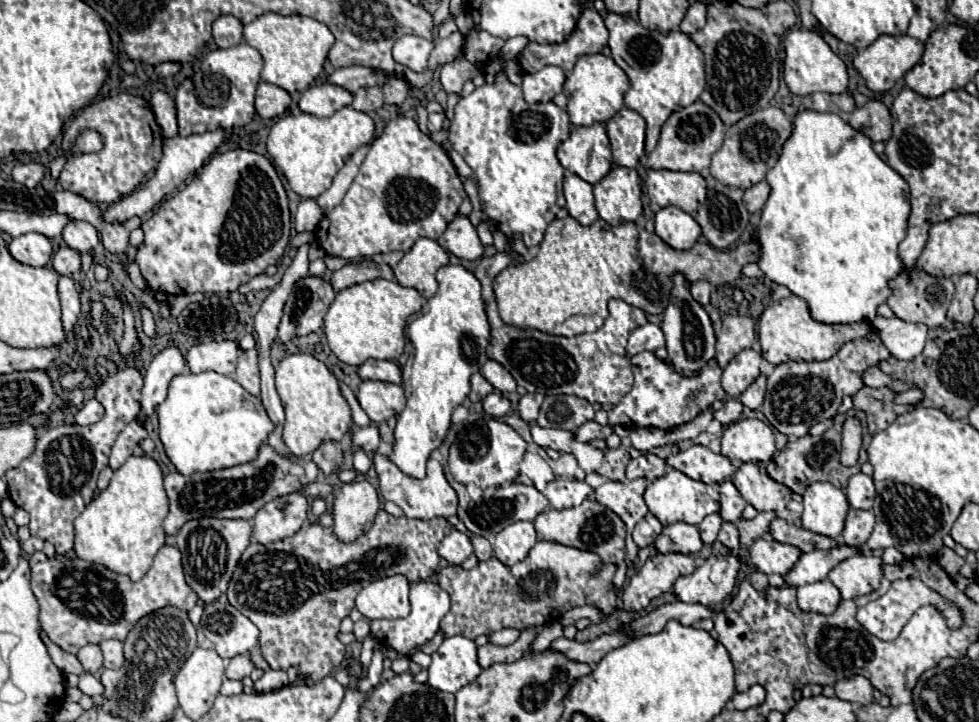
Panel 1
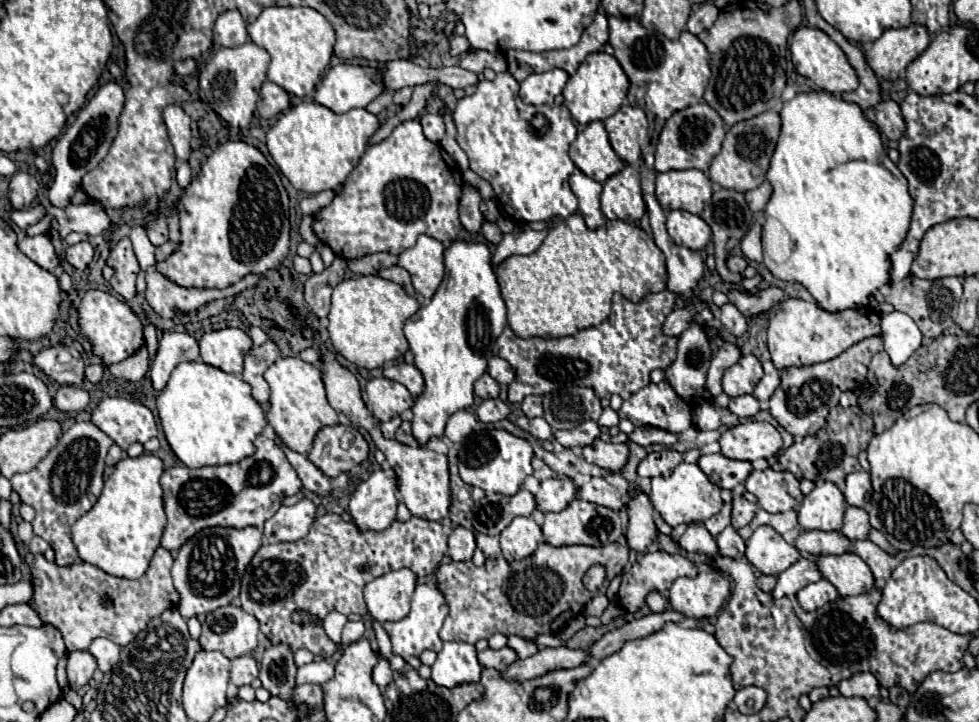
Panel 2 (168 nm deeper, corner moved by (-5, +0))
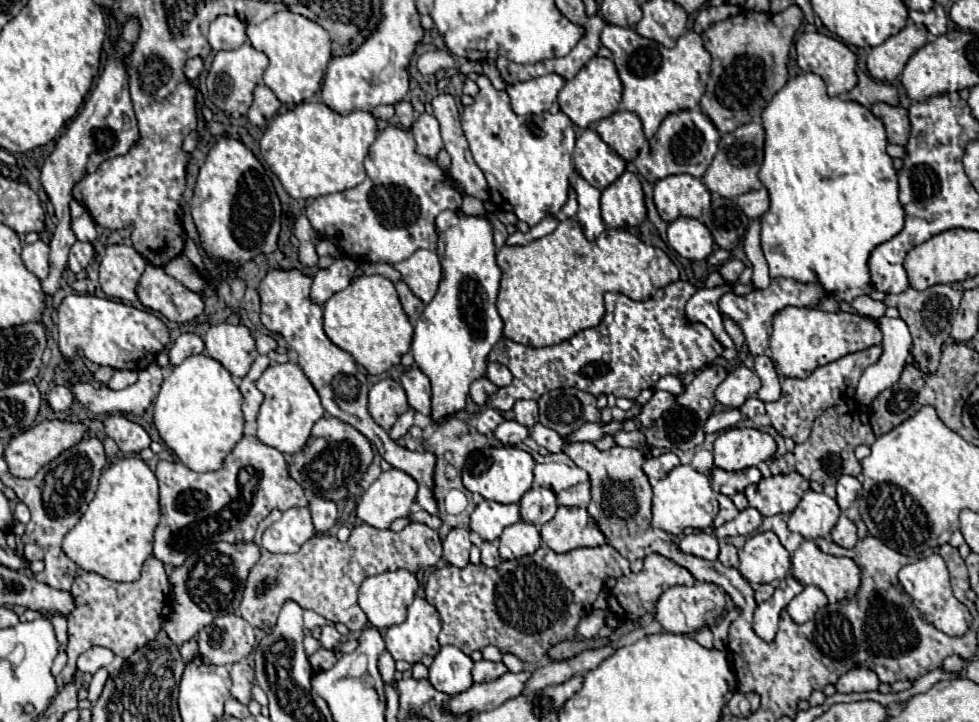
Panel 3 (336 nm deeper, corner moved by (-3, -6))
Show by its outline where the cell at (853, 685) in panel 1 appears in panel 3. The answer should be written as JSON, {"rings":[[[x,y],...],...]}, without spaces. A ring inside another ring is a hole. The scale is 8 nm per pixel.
{"rings":[[[866,668],[848,670],[836,682],[838,692],[870,692],[870,690],[878,690],[878,686],[880,686],[878,676]]]}

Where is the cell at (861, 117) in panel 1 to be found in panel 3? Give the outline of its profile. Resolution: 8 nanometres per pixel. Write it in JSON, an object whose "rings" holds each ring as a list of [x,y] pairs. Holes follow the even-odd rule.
{"rings":[[[884,102],[874,104],[870,110],[886,126],[888,142],[898,144],[898,146],[906,146],[906,140],[908,140],[908,134],[910,134],[908,110],[902,108],[902,106],[890,106],[890,104],[884,104]]]}

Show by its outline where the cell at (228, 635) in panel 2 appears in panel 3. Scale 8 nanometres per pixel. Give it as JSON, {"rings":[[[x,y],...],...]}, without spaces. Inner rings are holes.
{"rings":[[[236,614],[218,616],[198,634],[200,654],[214,664],[234,664],[254,648],[254,628]]]}

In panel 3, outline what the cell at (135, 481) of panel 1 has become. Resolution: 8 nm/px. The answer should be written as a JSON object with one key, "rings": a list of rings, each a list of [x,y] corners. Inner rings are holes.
{"rings":[[[138,456],[122,458],[102,472],[94,500],[88,504],[88,510],[82,514],[78,524],[64,536],[62,550],[74,564],[78,564],[86,572],[96,572],[114,582],[134,582],[140,578],[140,568],[144,560],[152,554],[152,534],[158,522],[158,480],[154,472]]]}

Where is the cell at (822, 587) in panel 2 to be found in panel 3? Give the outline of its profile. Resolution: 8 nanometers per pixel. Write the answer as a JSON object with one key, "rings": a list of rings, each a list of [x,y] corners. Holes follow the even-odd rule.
{"rings":[[[806,586],[790,604],[788,614],[796,624],[804,624],[814,618],[814,614],[828,604],[828,598],[816,586]]]}

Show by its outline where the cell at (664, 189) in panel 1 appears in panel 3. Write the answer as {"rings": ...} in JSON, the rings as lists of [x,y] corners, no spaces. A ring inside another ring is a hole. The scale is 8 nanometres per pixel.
{"rings":[[[676,174],[662,178],[654,184],[654,204],[662,220],[674,218],[700,218],[704,204],[708,204],[708,188],[690,174]]]}

